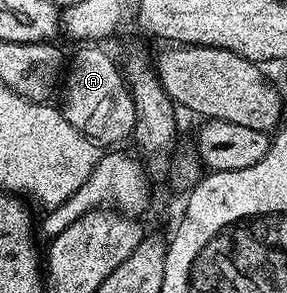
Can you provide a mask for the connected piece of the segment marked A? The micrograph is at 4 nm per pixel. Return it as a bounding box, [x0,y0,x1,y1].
[61,45,135,147]

